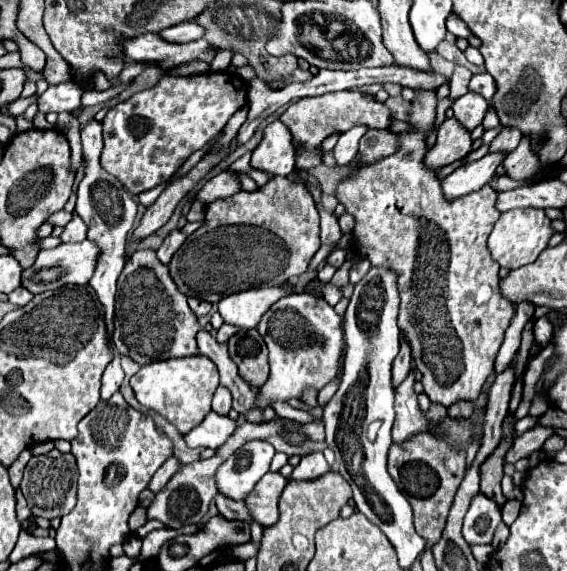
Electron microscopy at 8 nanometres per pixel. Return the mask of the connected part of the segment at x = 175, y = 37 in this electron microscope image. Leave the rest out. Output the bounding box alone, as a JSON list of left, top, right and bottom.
[162,21,204,41]

